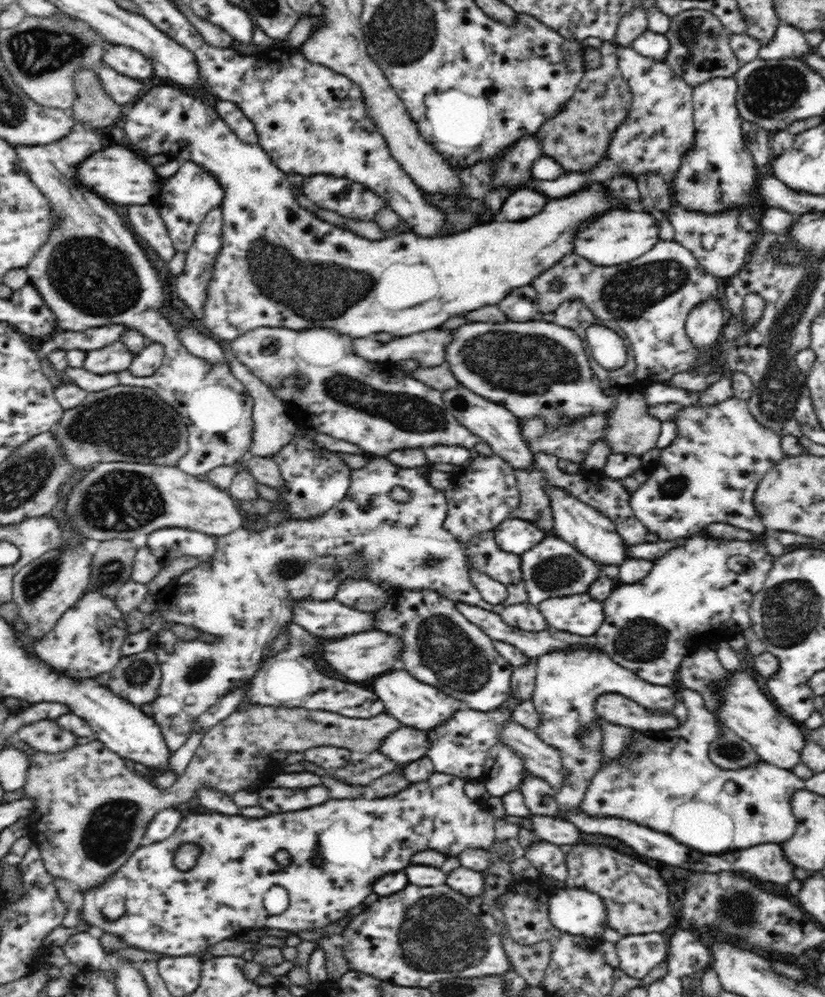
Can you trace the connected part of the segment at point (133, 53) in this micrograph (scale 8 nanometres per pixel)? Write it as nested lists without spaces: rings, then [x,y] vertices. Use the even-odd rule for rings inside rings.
[[[110,45],[106,48],[103,62],[124,77],[144,82],[155,75],[152,63],[140,51],[124,45]]]

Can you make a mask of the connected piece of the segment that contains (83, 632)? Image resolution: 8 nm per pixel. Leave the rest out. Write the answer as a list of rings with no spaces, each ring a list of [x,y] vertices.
[[[86,591],[77,602],[58,620],[48,634],[34,641],[34,653],[50,668],[74,678],[95,678],[98,674],[110,672],[123,657],[122,642],[125,641],[127,619],[116,609],[114,600],[100,593]]]

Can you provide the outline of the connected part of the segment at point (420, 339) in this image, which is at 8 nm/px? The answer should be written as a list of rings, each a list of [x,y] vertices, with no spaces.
[[[439,327],[430,332],[418,332],[406,338],[394,338],[392,342],[378,342],[372,338],[354,340],[356,354],[370,361],[398,363],[398,360],[416,360],[420,369],[434,368],[447,362],[447,350],[451,345],[455,331]]]

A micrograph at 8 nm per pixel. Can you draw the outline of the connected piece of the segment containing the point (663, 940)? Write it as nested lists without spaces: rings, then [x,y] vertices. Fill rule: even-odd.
[[[667,933],[630,935],[616,943],[620,969],[634,979],[644,979],[661,962],[667,961]]]

